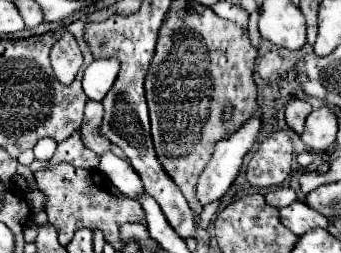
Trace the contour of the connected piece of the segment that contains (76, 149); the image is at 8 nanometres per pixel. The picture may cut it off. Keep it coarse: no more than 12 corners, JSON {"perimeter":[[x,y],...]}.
{"perimeter":[[79,131],[57,145],[49,167],[61,161],[95,169],[99,157],[85,149]]}

